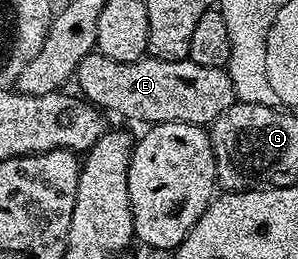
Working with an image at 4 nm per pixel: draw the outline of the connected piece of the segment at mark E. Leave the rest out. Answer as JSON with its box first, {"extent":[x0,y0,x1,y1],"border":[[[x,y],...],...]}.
{"extent":[73,51,237,127],"border":[[[96,51],[81,59],[73,81],[74,84],[79,84],[78,92],[83,100],[90,101],[96,109],[108,114],[116,113],[119,117],[128,117],[131,121],[147,121],[148,126],[161,123],[193,123],[210,127],[222,113],[229,111],[229,107],[237,104],[233,79],[226,68],[201,67],[201,63],[193,63],[189,59],[166,61],[148,55],[133,63],[117,63],[117,59],[109,59],[104,53]]]}

